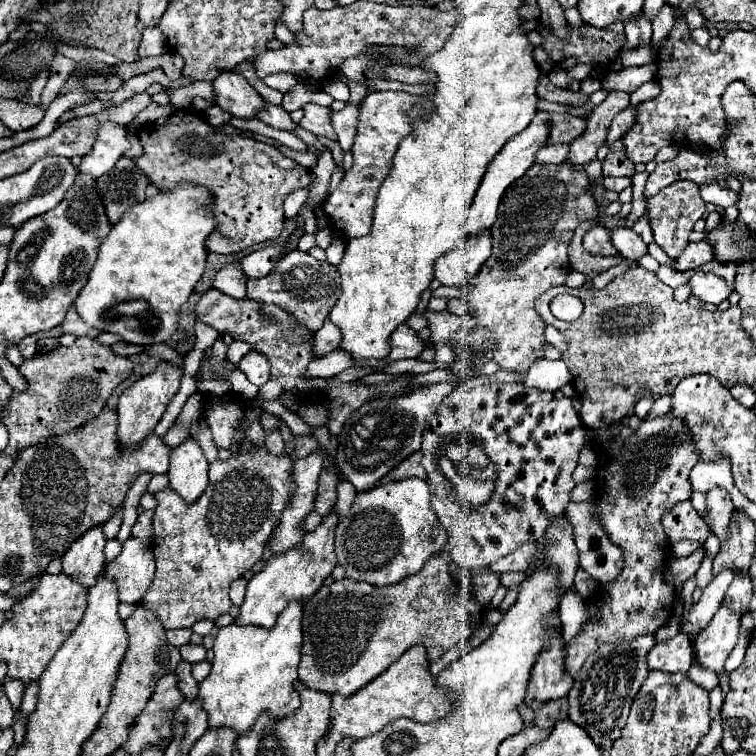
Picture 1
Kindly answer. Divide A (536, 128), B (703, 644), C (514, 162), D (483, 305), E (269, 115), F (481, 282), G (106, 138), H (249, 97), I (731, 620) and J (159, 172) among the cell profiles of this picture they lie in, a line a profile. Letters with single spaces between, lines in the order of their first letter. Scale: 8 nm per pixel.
A C
B I
D F
E
G
H
J

